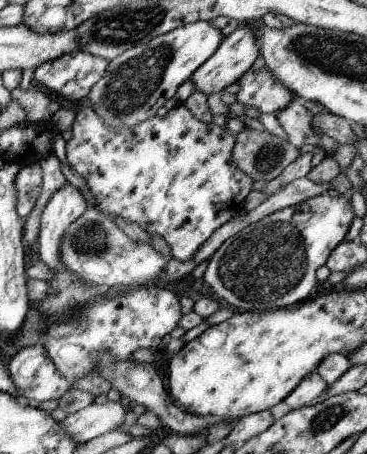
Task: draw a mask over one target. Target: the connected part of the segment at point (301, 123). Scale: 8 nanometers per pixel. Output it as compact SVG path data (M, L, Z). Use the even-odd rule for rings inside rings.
M294 97L284 109L276 111L274 117L278 121L278 125L286 131L288 135L288 143L294 145L296 149L308 149L308 147L318 147L318 151L324 151L332 145L332 139L326 137L326 135L318 135L312 125L310 125L310 119L312 119L312 113L306 111L302 107L302 99Z

